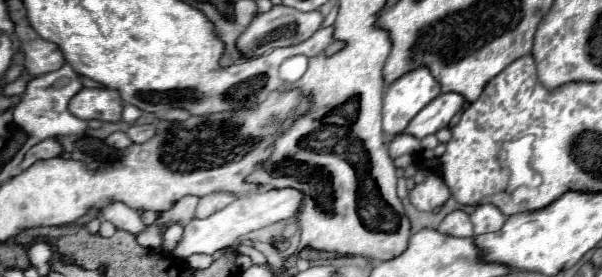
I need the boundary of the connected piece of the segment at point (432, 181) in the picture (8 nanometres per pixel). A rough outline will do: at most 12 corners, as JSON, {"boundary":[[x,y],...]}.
{"boundary":[[435,174],[409,192],[417,210],[435,210],[449,196]]}

